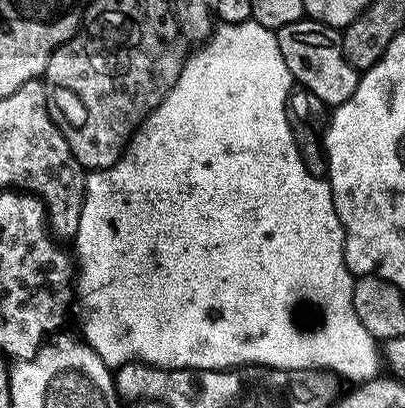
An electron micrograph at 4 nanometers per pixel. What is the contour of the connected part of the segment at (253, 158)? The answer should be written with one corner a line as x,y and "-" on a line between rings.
252,21
240,23
239,25
220,24
209,37
207,44
197,52
190,55
179,73
179,81
163,97
163,101
158,107
145,118
144,123
137,128
132,139
129,140
125,154
119,162
111,165
102,171
91,171
85,176
85,204
83,213
79,217
79,229
75,236
77,243
76,260
79,262
79,276
75,285
75,295
85,306
85,339
84,342
93,348
98,360
110,369
116,369
125,363
150,363
153,367
164,367
167,371
228,371
239,367
274,367
280,371
300,371
302,373
321,373
317,371
334,371
337,375
342,375
345,379
350,379
350,384
362,383
364,379
375,379
383,371
383,351
379,346
378,340
373,338
367,329
363,329
363,321
359,321
359,313
355,313
353,304
353,285
355,277
347,269
345,264
345,230
335,213
333,204
333,191
329,187
328,178
318,177
307,169
307,165
301,156
301,148
298,147
293,133
290,112
285,112
285,106
289,103
289,90
295,87
295,80
291,72
287,69
287,61
283,61
283,53
279,53
279,41
276,34
270,28
259,25

